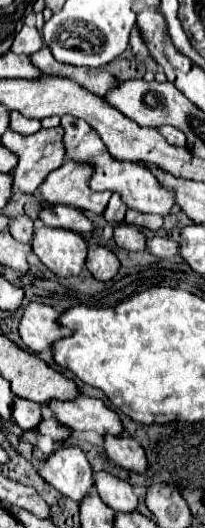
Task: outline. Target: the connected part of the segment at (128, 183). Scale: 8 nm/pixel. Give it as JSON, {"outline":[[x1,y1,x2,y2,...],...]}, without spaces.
{"outline":[[65,115,65,117,61,117,61,127,65,129,65,135,63,135,65,159,79,161,79,163,85,163,85,165,93,167,93,175,89,179,91,191,113,191,113,193,119,193,123,203,129,209,137,209,141,213,167,215,171,211,171,207,175,205,173,191,163,189,157,183,157,179,145,167,141,167,137,163,131,163,131,161,113,159,109,155,109,151,105,151,105,145,101,143,101,137,83,119,75,119,71,115]]}

